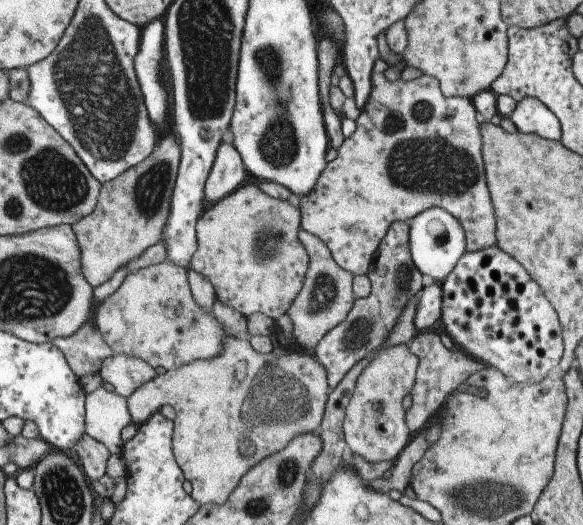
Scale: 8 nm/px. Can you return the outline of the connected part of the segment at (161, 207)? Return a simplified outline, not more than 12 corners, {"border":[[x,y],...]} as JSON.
{"border":[[180,142],[102,183],[72,225],[93,289],[163,238]]}

